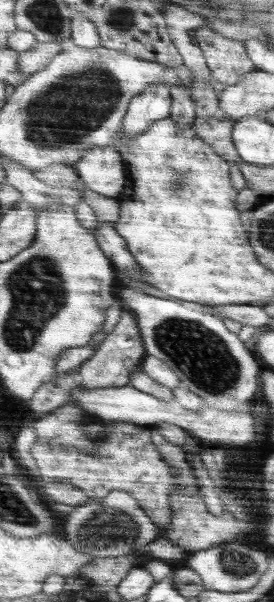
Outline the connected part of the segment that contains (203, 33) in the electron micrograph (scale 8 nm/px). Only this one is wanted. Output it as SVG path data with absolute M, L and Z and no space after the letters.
M207 26L197 27L194 31L215 82L235 85L246 73L256 69L244 42L225 37Z

